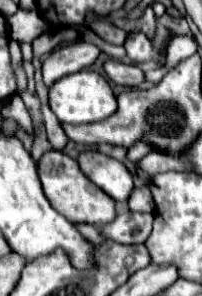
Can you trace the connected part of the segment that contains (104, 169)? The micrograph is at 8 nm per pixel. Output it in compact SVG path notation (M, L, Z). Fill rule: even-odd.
M86 151L78 157L78 163L84 175L114 201L128 201L134 191L134 177L122 161L100 155L98 151Z

